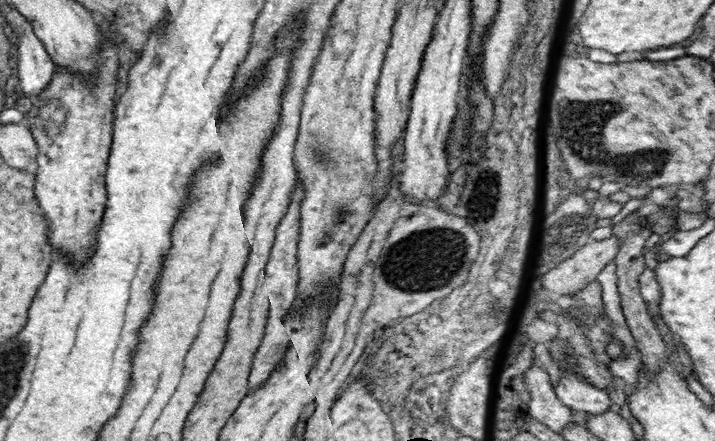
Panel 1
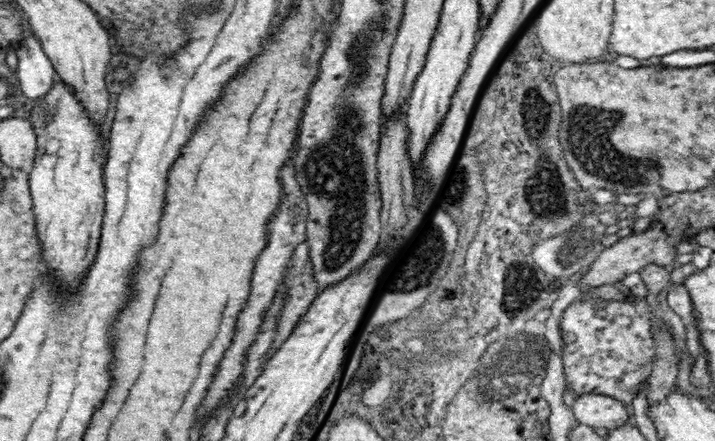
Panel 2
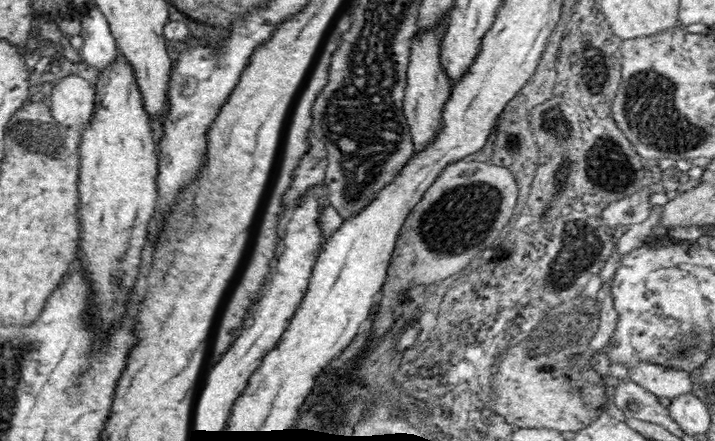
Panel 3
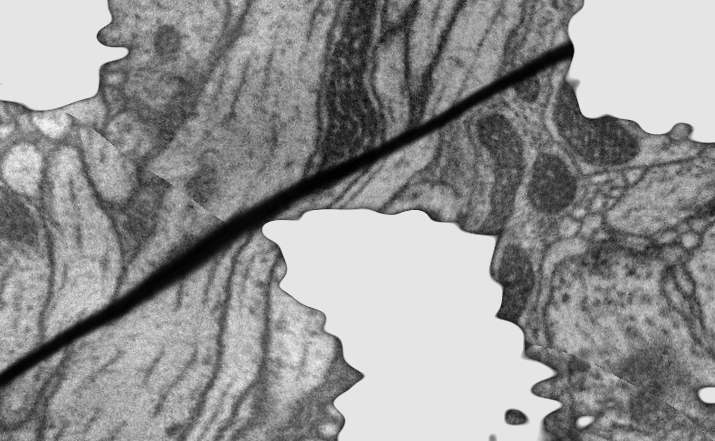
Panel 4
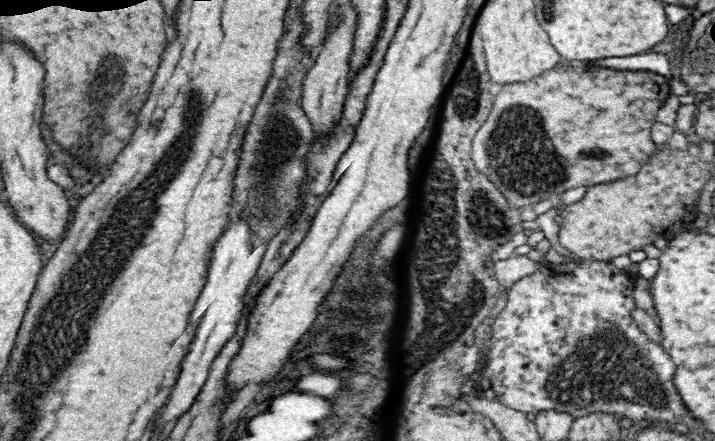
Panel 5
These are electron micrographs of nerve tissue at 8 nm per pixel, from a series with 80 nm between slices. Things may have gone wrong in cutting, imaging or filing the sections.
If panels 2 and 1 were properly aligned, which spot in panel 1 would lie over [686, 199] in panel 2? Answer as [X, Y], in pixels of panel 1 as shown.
[681, 192]

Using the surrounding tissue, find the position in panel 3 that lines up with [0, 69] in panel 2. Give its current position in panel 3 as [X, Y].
[57, 26]

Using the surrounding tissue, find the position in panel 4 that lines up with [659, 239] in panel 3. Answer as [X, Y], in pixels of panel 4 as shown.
[584, 261]

